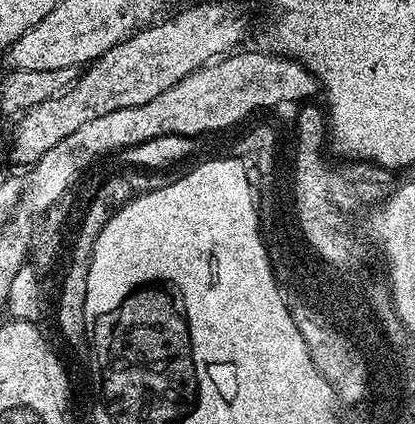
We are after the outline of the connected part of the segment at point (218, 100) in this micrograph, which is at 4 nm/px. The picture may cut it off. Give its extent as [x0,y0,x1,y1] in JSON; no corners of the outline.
[28,51,319,206]

